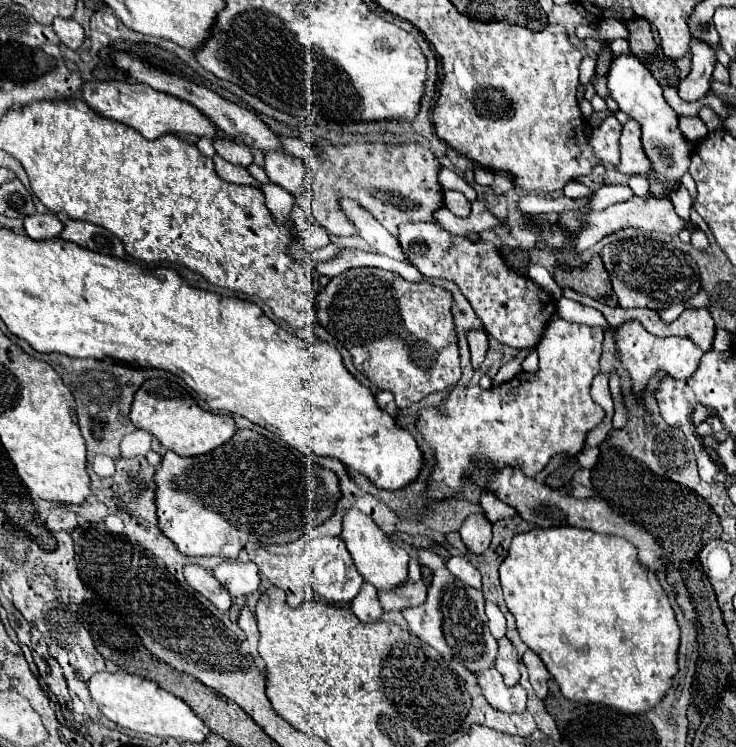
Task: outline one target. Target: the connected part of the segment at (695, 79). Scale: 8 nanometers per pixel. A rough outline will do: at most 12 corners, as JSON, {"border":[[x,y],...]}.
{"border":[[692,39],[692,69],[678,85],[684,101],[708,95],[716,49]]}

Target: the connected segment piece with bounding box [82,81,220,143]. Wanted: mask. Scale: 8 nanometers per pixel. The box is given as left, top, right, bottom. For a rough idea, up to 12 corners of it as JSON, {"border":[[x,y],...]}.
{"border":[[88,81],[82,99],[154,141],[220,139],[194,105],[142,83]]}

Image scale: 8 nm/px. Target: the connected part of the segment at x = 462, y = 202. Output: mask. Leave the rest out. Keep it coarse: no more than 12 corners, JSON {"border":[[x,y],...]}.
{"border":[[446,191],[444,203],[456,217],[470,215],[470,201]]}

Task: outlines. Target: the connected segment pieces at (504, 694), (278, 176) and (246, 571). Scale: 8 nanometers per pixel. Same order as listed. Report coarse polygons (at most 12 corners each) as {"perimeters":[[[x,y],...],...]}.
{"perimeters":[[[494,667],[478,671],[482,695],[502,713],[526,711],[526,689],[504,685]],[[266,153],[268,179],[288,193],[304,193],[302,159]],[[222,561],[214,577],[230,597],[258,589],[256,563]]]}

